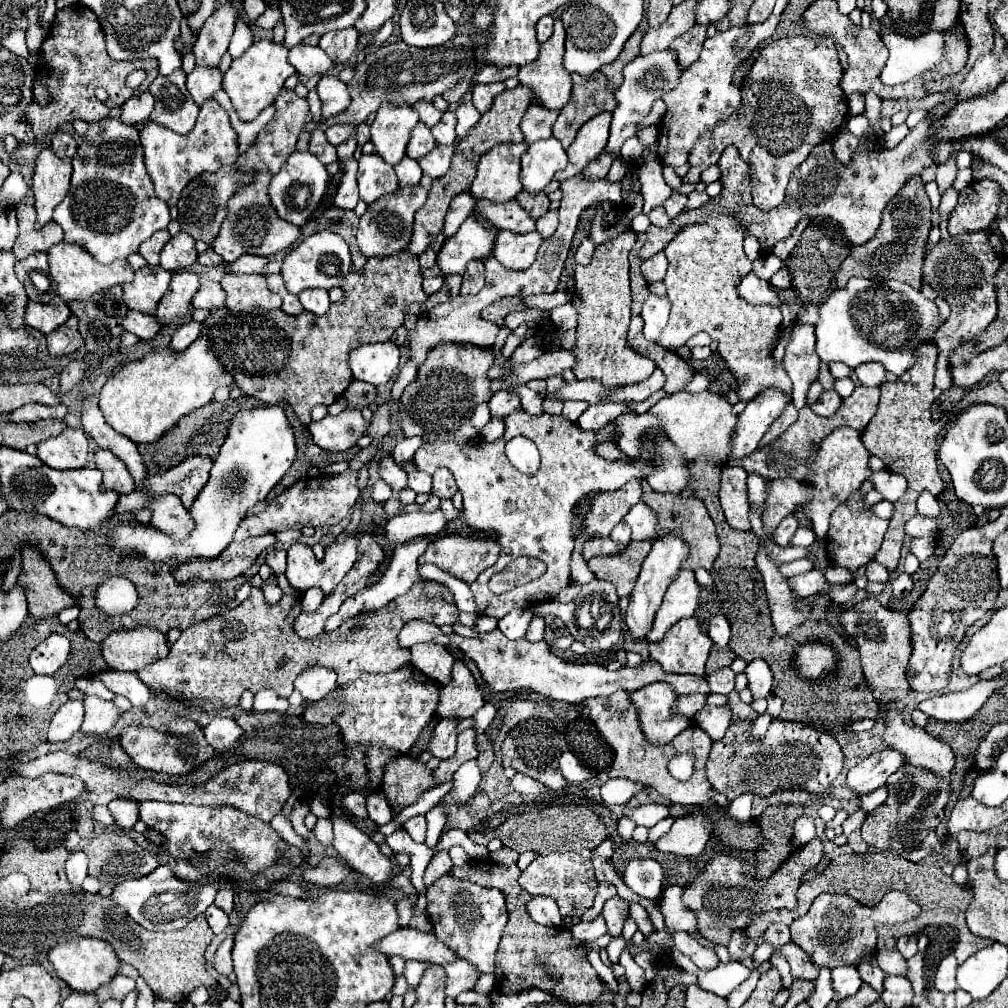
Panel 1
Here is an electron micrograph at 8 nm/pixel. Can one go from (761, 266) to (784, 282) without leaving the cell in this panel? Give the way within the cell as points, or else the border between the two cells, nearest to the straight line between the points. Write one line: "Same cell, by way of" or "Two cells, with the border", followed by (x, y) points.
Two cells, with the border (770, 280), (771, 276), (773, 276), (775, 272), (781, 270), (782, 267), (786, 267)

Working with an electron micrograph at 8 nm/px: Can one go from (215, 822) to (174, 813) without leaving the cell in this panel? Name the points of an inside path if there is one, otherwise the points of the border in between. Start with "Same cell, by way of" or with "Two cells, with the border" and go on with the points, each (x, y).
Same cell, by way of (214, 823)

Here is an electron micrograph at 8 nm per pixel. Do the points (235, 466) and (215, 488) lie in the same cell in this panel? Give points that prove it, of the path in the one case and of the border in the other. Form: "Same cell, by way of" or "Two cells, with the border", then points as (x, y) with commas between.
Same cell, by way of (220, 473)

